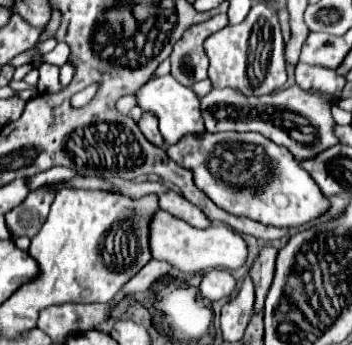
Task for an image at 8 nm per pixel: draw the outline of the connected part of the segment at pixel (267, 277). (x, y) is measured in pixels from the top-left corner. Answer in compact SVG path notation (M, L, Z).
M263 245L259 251L257 261L253 263L249 275L255 281L255 289L257 289L257 299L255 299L255 311L263 309L263 301L265 295L271 287L273 281L273 271L275 271L275 257L277 257L277 249L271 245Z

